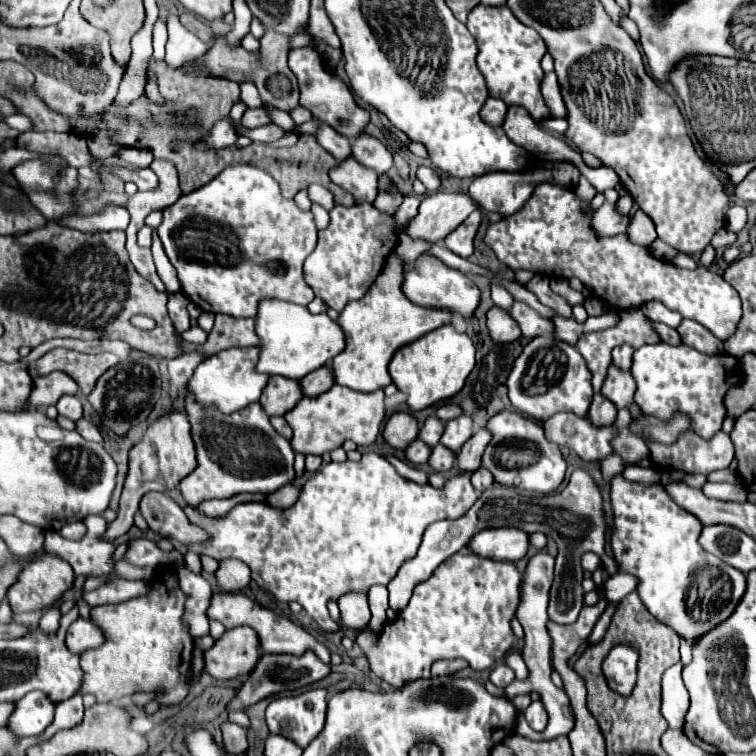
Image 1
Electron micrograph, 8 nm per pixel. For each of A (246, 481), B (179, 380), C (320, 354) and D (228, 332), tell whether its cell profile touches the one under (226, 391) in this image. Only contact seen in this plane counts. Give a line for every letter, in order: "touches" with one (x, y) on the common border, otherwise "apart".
A: touches (215, 405)
B: touches (194, 371)
C: touches (256, 364)
D: touches (232, 347)

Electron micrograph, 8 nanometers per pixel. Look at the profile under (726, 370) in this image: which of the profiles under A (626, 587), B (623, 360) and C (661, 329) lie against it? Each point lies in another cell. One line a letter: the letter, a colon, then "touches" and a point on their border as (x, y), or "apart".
A: apart
B: touches (632, 358)
C: touches (671, 344)

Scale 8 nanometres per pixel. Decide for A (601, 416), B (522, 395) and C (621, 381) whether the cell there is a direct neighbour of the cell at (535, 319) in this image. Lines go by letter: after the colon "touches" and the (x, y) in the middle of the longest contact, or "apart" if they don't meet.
A: apart
B: touches (542, 336)
C: apart

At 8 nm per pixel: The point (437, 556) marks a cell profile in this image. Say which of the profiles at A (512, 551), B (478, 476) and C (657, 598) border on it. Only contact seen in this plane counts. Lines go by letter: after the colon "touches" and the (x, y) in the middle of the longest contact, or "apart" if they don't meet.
A: touches (496, 527)
B: touches (487, 488)
C: touches (608, 531)

